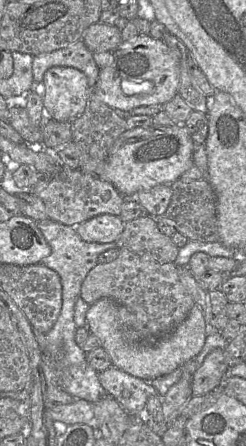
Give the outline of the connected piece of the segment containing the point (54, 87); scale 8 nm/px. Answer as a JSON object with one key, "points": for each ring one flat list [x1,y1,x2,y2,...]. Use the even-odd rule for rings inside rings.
{"points":[[53,66,44,73,42,83,44,112,49,119,71,122,84,113,92,91,83,72]]}

